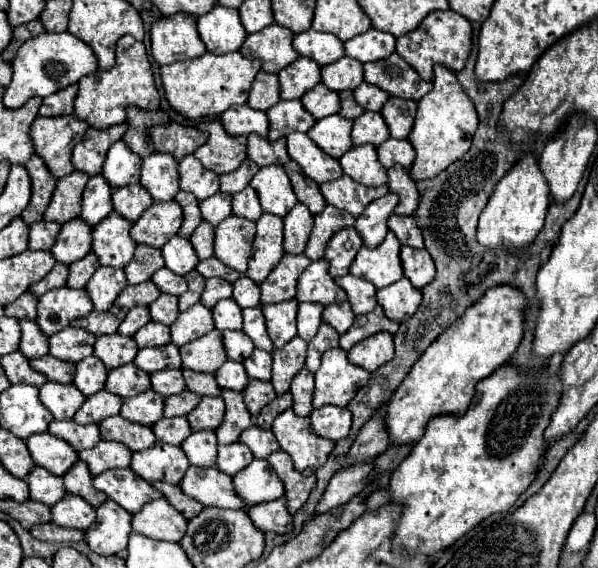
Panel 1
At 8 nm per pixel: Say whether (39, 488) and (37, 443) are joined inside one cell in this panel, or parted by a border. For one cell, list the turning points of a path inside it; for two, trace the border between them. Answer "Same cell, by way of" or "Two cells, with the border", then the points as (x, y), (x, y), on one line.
Two cells, with the border (35, 465), (41, 466), (42, 468), (45, 468), (45, 471), (54, 473), (56, 474), (56, 476), (62, 477)

